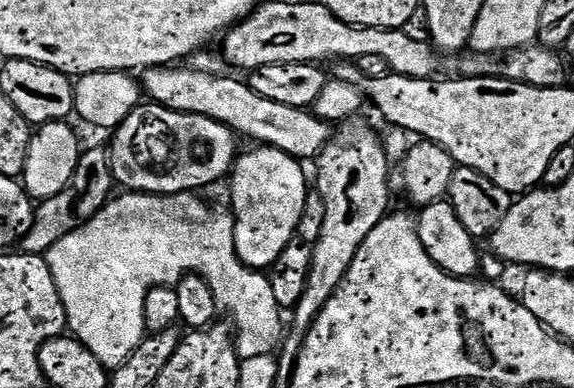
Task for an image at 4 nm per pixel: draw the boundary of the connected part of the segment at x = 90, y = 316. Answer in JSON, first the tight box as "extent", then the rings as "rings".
{"extent":[45,192,285,367],"rings":[[[134,192],[120,195],[81,228],[57,240],[57,244],[53,244],[45,255],[61,296],[61,304],[65,304],[67,330],[78,342],[85,344],[93,356],[97,356],[103,367],[120,366],[143,341],[145,296],[148,292],[155,286],[174,288],[189,274],[199,274],[210,284],[220,311],[231,317],[229,322],[240,359],[275,354],[280,349],[285,337],[285,318],[282,318],[281,307],[273,296],[271,279],[266,273],[250,270],[237,256],[235,220],[226,209],[214,210],[209,203],[202,202],[195,192],[170,196]]]}

